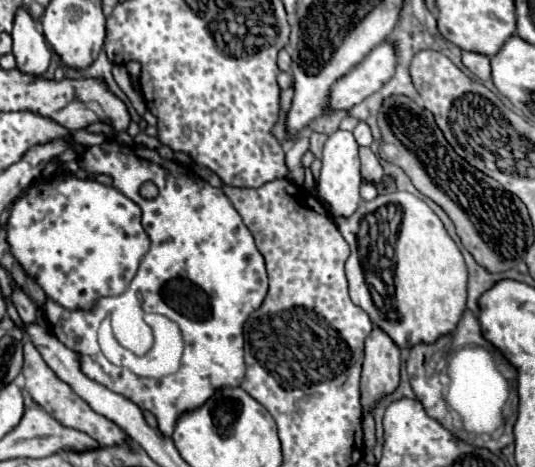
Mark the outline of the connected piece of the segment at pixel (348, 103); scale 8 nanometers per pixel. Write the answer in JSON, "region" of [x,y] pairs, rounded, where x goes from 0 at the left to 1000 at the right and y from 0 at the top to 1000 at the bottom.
{"region":[[[716,90],[701,99],[652,158],[634,167],[615,193],[615,236],[656,236],[693,201],[708,197],[712,184],[738,154],[735,103]]]}

